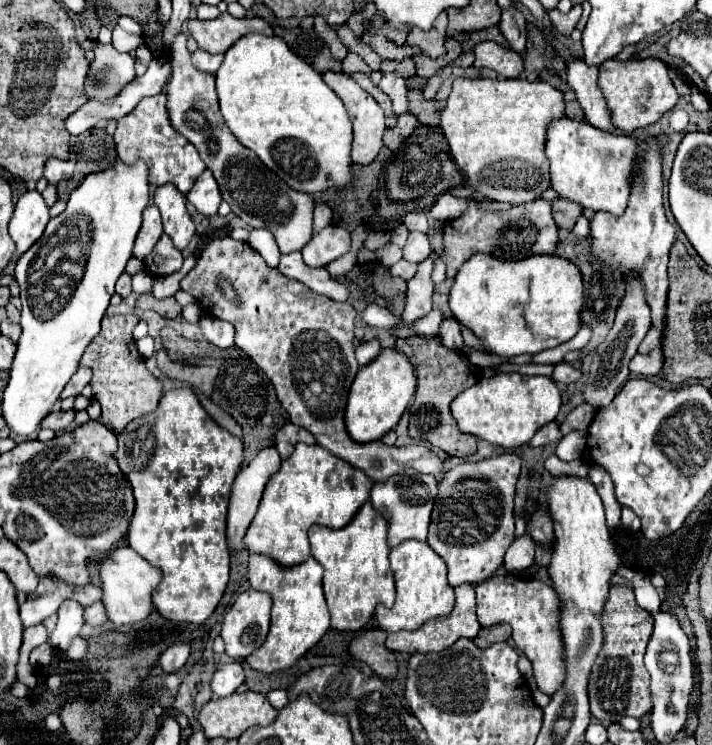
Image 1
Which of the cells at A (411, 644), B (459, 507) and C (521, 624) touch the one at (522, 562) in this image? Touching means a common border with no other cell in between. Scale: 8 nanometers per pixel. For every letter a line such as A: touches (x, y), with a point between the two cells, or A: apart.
A: apart
B: touches (507, 550)
C: touches (511, 573)

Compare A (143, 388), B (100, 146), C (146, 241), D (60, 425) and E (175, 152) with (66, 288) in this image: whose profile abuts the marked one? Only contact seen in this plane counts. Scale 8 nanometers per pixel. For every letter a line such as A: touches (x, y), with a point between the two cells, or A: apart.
A: touches (91, 340)
B: touches (86, 175)
C: touches (139, 230)
D: touches (45, 416)
E: touches (137, 160)

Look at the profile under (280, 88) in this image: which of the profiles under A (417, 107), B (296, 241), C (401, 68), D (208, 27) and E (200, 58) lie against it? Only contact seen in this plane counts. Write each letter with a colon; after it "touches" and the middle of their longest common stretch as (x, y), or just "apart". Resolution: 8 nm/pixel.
A: apart
B: touches (249, 148)
C: apart
D: touches (246, 35)
E: touches (220, 65)

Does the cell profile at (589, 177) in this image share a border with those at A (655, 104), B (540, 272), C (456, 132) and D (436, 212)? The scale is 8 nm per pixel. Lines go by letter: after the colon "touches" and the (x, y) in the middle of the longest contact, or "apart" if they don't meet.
A: touches (623, 132)
B: apart
C: touches (544, 149)
D: apart

